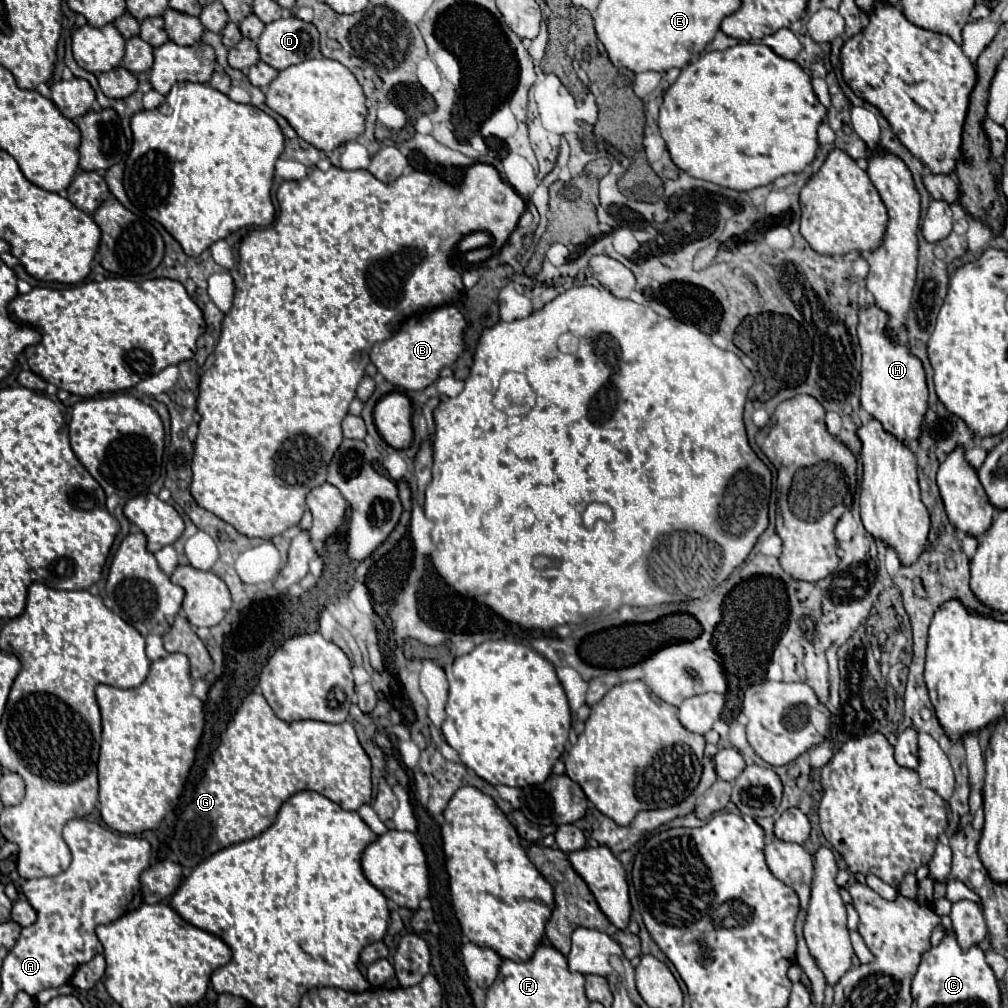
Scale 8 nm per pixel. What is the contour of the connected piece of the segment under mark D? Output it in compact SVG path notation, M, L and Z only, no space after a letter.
M297 17L277 19L265 25L265 31L257 41L257 49L261 61L277 71L321 57L317 29L313 23L305 23Z

